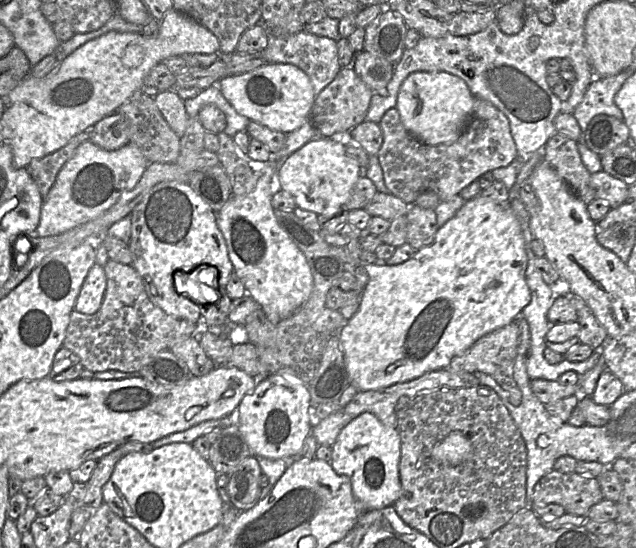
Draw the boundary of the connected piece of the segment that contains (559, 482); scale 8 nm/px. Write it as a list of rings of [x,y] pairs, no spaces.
[[[553,469],[536,483],[532,505],[545,507],[555,503],[561,505],[569,514],[585,516],[603,498],[596,477]]]

